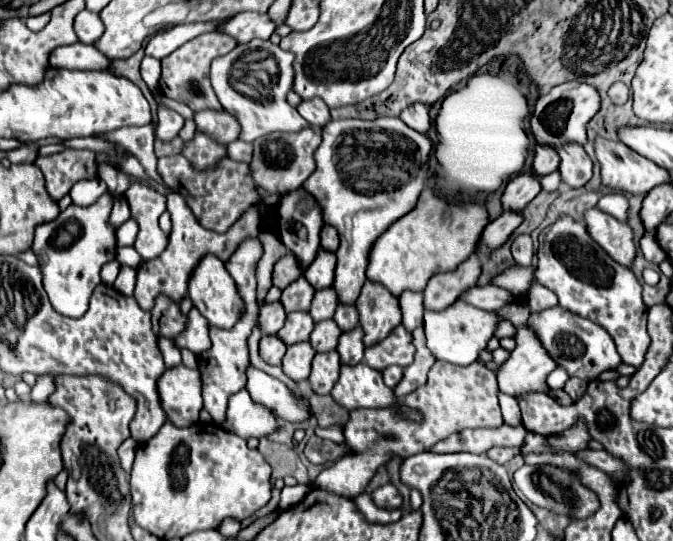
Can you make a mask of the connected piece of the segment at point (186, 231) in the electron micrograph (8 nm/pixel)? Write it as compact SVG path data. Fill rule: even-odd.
M168 194L168 212L172 218L170 242L168 242L168 248L156 260L142 262L142 266L138 268L138 278L136 278L136 288L134 288L134 298L138 300L138 304L142 304L142 308L150 310L154 306L154 298L158 294L168 294L172 300L180 302L186 294L188 278L190 278L194 266L198 264L198 260L208 252L216 254L220 260L228 260L232 256L232 252L238 248L238 244L242 244L246 238L258 235L260 214L263 218L267 210L268 206L263 204L260 205L259 211L258 206L251 206L224 234L218 234L218 232L212 232L212 230L206 230L204 226L200 226L198 220L194 218L194 214L188 210L188 206L182 202L182 198L178 194Z

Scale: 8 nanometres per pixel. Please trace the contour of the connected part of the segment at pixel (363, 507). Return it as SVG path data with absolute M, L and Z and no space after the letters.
M360 494L356 498L352 498L352 502L356 504L358 512L368 520L368 522L378 522L378 524L388 524L388 522L396 522L402 516L402 510L382 510L378 508L372 498L368 494Z

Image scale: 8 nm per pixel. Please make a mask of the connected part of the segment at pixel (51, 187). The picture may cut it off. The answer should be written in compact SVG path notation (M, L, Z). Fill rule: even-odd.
M64 150L60 154L40 156L36 164L46 178L46 192L52 200L60 200L68 194L74 182L94 178L92 150Z

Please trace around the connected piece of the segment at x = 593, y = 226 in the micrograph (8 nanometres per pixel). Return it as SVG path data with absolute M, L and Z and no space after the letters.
M590 208L584 212L584 222L590 238L602 246L618 264L630 266L636 254L632 242L632 230L626 222L616 220L614 216L600 212L598 208Z

